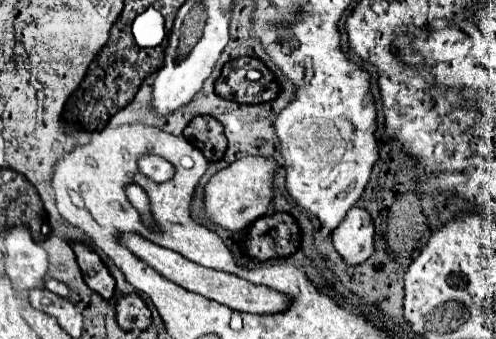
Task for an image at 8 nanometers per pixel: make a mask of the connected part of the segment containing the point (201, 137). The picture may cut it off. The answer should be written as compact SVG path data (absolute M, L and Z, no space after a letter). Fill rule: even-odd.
M198 115L184 129L184 137L198 147L208 161L220 161L228 147L228 139L224 137L224 129L218 121L208 115Z

